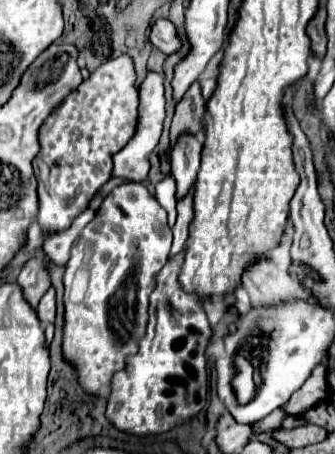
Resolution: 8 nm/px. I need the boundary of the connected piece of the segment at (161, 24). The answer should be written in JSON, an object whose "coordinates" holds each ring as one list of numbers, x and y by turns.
{"coordinates":[[156,19,154,21,154,25,150,27,150,37,148,39,150,39,150,43,154,47,158,47,166,55,170,55,170,53,180,49,180,41,176,37,176,29,166,19]]}

